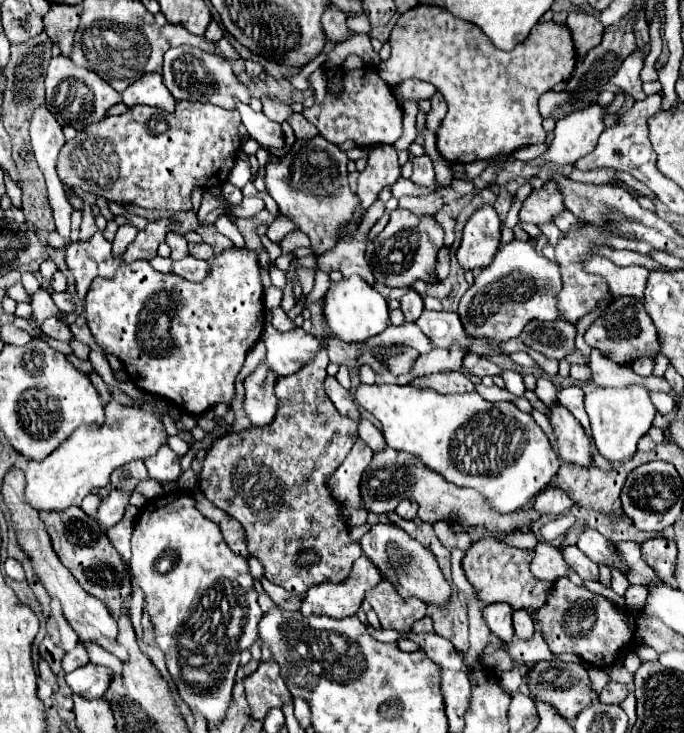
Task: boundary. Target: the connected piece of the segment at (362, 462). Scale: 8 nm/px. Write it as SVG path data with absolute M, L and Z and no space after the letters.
M358 438L348 458L328 478L326 486L340 504L346 504L348 508L362 506L360 504L360 478L372 460L372 454L374 452L370 450L370 446Z

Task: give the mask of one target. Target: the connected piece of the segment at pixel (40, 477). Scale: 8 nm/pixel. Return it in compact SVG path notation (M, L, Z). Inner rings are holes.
M110 402L108 420L98 426L80 426L64 446L56 448L42 462L28 462L26 468L26 490L24 498L34 510L64 510L68 506L78 506L86 494L94 488L102 488L110 482L110 474L132 462L152 456L160 444L166 442L162 422L152 414L136 406L126 408L118 402Z

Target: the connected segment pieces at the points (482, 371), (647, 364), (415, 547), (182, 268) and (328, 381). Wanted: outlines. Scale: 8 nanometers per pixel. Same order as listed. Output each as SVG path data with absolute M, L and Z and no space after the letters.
M466 354L462 360L462 368L478 378L494 376L494 374L502 372L502 368L498 368L494 362L490 362L488 358L476 358L476 354Z
M646 356L646 358L638 358L632 362L632 368L636 374L640 376L652 376L654 372L654 358L652 356Z
M374 524L368 530L368 534L364 534L360 538L360 546L362 546L362 552L382 572L382 576L396 586L400 596L404 596L404 598L416 596L416 598L420 598L424 602L432 602L432 604L444 604L450 598L450 584L442 576L434 554L428 552L420 542L410 538L396 524Z
M186 256L182 260L176 260L174 262L174 270L172 270L176 276L182 276L186 280L192 280L192 282L202 282L208 274L208 262L206 260L198 260L198 258L192 258L192 256Z
M326 376L324 378L324 390L328 394L328 398L332 400L332 404L336 406L336 410L352 420L358 420L360 418L360 412L358 412L358 406L354 404L354 398L350 396L350 392L346 388L342 388L338 384L338 380L334 376Z

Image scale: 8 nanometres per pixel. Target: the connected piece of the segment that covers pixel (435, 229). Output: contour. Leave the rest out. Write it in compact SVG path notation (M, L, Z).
M396 208L390 214L390 222L386 228L378 234L374 242L366 248L366 260L372 266L372 274L376 276L376 282L382 282L388 288L410 288L416 280L422 280L426 284L434 284L438 280L436 276L436 264L438 264L438 250L442 248L444 232L432 218L416 218L414 214L408 214L408 210Z

